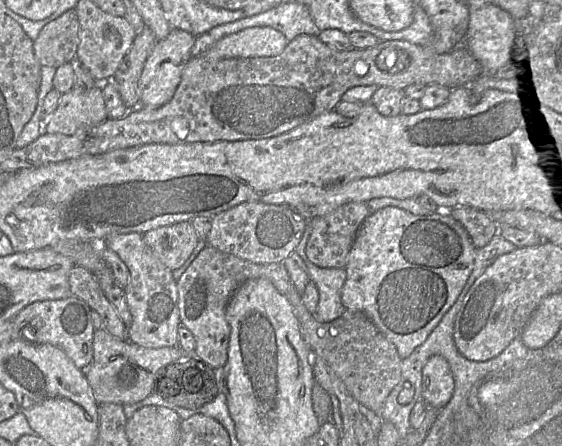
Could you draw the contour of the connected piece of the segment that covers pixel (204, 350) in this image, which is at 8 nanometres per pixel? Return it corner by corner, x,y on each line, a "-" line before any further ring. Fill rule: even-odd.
207,245
177,280
180,325
187,328
195,339
193,355
214,370
221,370
228,358
231,328
225,311
238,287
247,280
264,278
281,293
289,291
291,280
282,262
258,264
224,253

